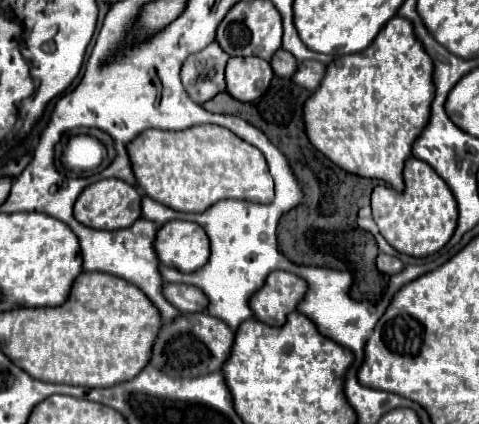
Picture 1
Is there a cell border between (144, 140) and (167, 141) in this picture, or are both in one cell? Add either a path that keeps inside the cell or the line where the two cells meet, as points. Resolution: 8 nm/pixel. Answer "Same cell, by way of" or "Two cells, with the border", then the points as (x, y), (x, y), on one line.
Same cell, by way of (156, 137)

